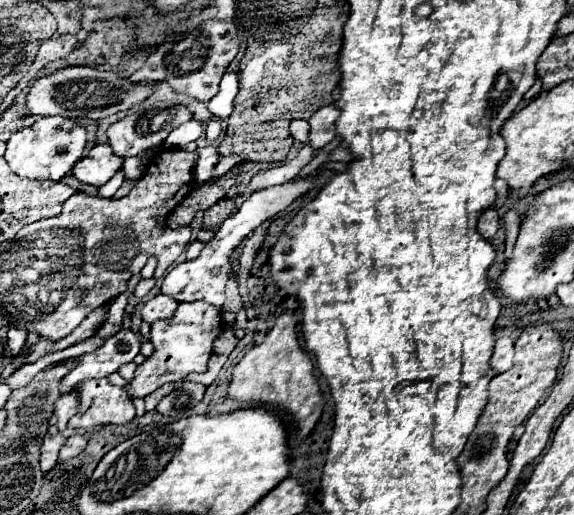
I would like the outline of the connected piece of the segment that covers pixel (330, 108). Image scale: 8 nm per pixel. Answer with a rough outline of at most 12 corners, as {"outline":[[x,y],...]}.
{"outline":[[334,104],[312,114],[310,144],[324,148],[336,136]]}

